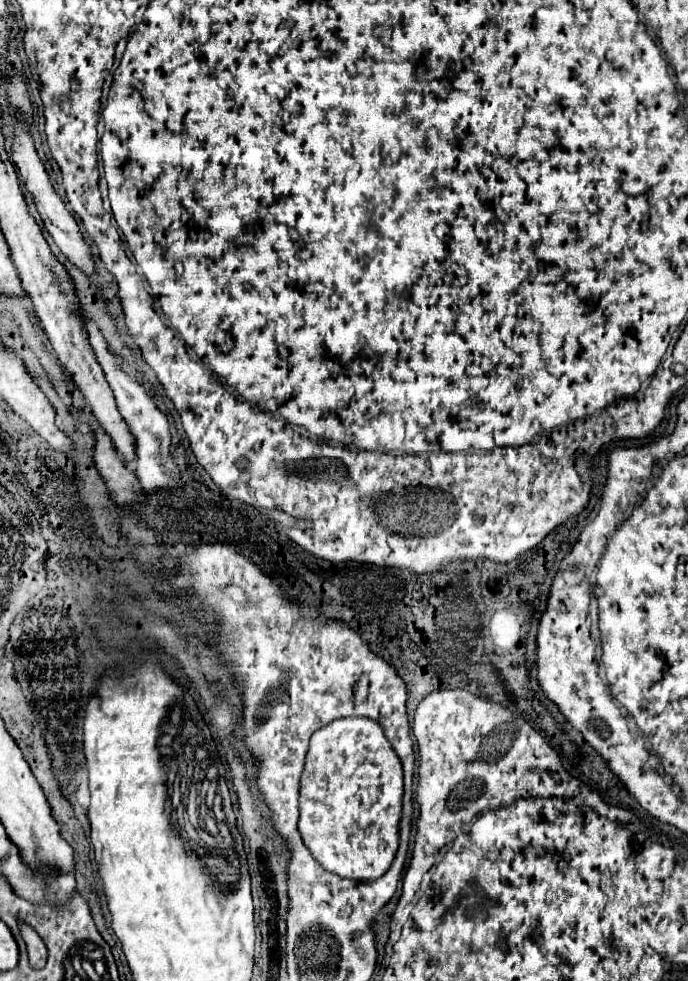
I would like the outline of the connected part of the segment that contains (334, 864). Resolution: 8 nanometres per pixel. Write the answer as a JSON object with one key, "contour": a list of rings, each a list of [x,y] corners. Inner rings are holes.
{"contour":[[[345,717],[313,733],[299,785],[297,829],[323,869],[357,881],[381,877],[397,851],[401,797],[401,761],[375,721]]]}

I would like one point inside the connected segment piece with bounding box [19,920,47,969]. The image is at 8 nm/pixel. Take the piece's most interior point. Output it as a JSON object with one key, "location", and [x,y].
{"location":[37,951]}

